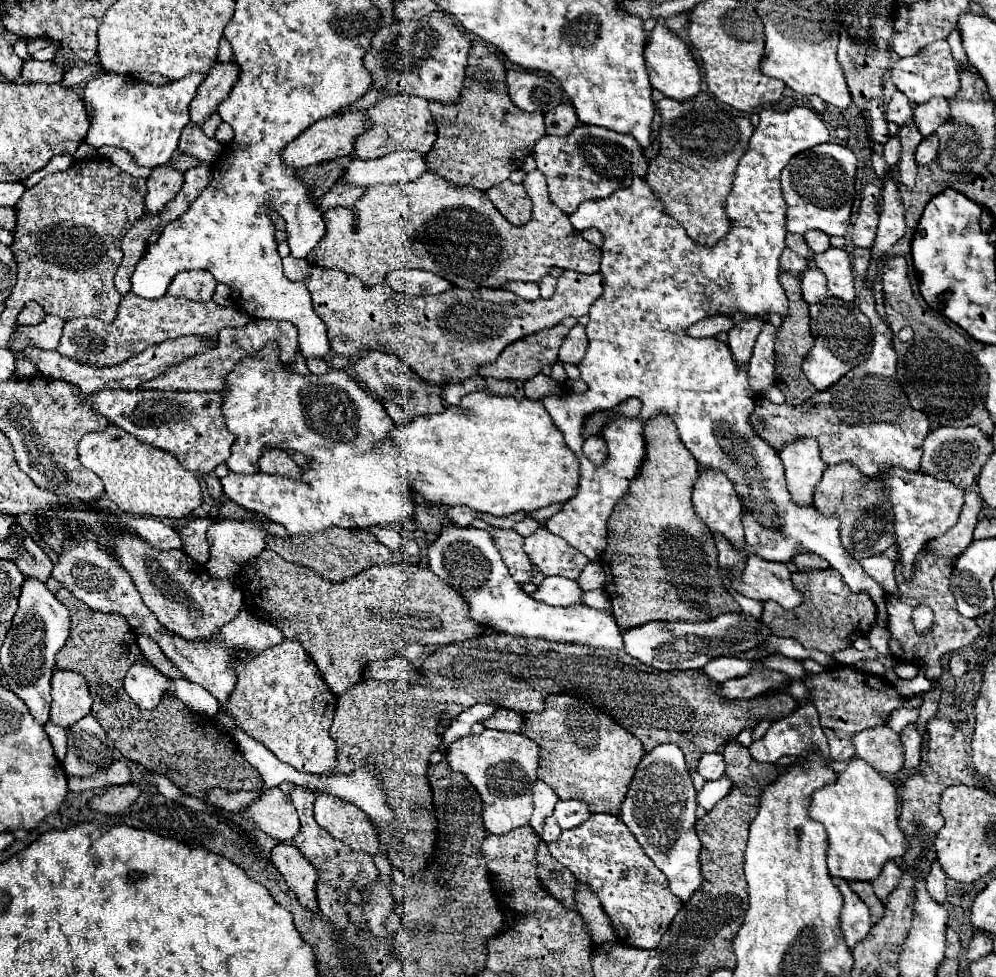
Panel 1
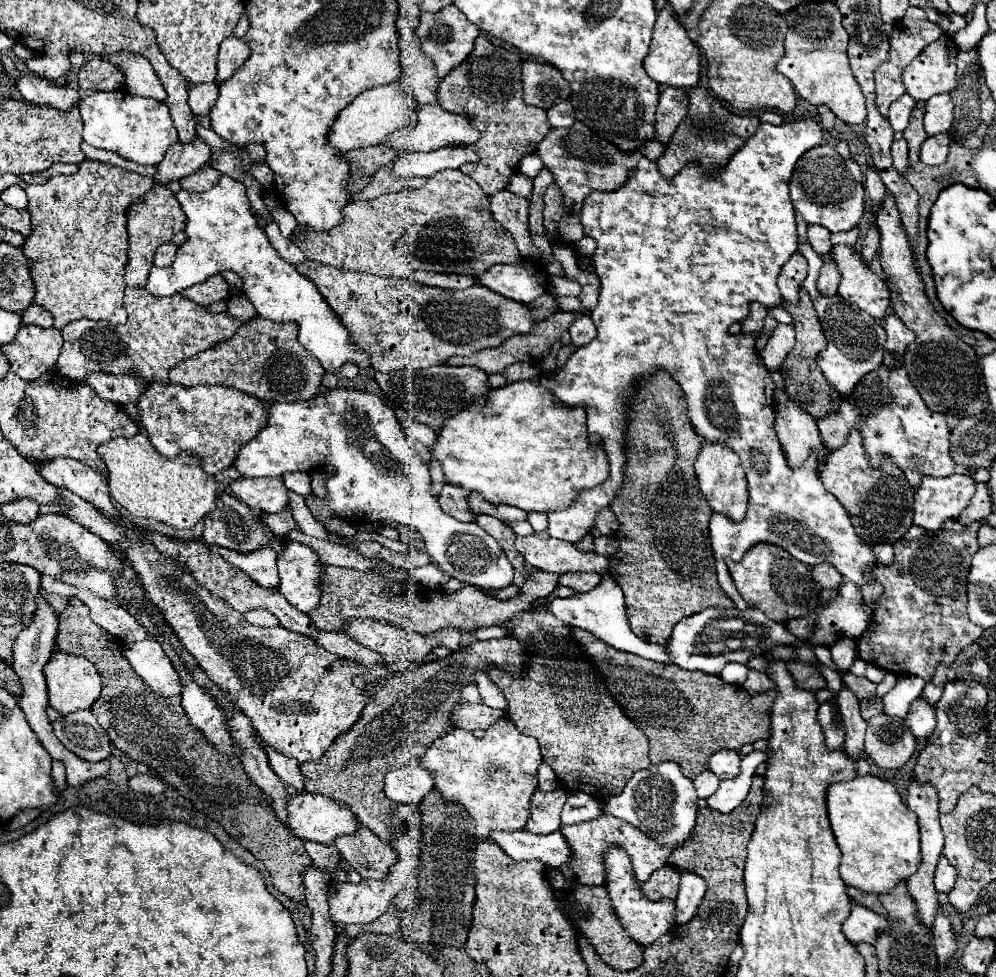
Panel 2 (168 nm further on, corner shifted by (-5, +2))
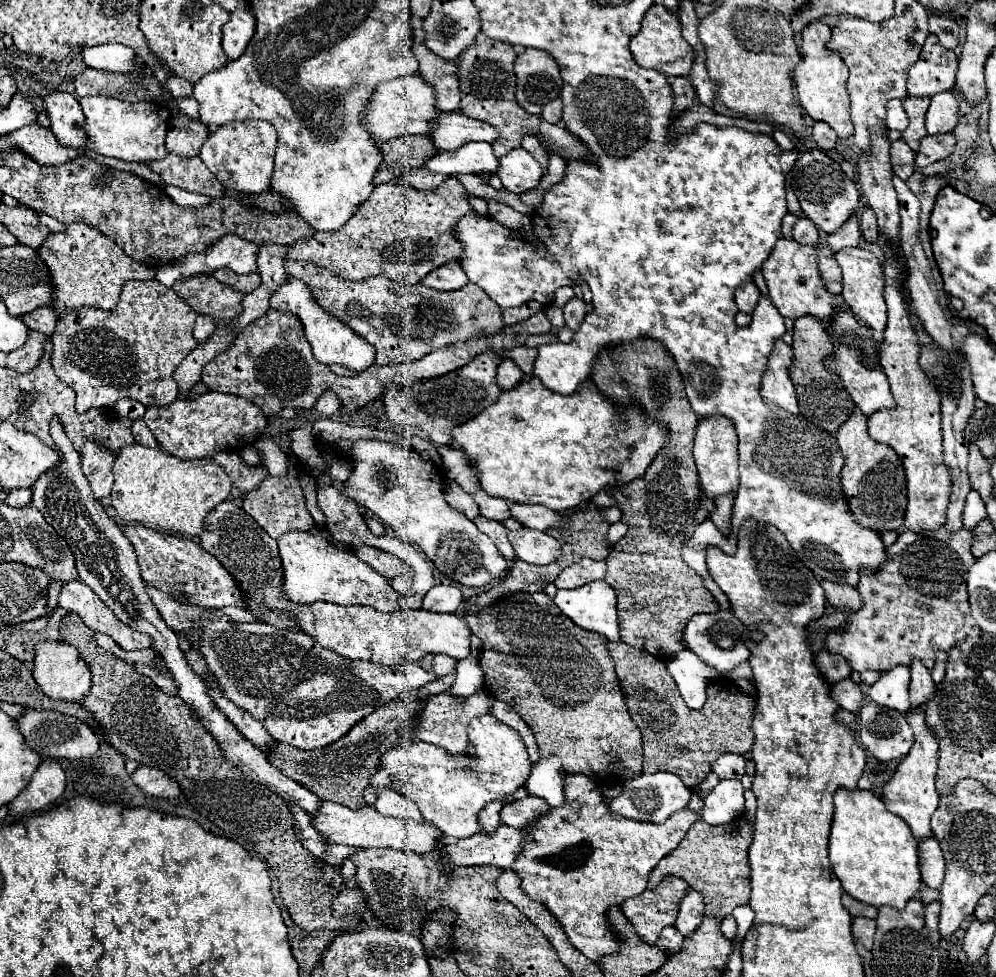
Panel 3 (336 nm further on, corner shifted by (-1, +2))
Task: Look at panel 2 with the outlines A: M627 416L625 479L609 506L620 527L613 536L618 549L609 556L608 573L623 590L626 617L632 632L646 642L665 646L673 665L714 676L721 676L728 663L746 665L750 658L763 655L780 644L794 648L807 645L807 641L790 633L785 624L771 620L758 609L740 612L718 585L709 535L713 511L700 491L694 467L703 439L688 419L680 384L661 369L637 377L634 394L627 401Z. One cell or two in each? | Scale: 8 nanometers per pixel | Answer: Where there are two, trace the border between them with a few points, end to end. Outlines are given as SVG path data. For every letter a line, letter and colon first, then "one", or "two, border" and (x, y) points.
A: two, border (733, 607), (705, 607), (692, 615), (683, 617), (671, 629), (666, 645)

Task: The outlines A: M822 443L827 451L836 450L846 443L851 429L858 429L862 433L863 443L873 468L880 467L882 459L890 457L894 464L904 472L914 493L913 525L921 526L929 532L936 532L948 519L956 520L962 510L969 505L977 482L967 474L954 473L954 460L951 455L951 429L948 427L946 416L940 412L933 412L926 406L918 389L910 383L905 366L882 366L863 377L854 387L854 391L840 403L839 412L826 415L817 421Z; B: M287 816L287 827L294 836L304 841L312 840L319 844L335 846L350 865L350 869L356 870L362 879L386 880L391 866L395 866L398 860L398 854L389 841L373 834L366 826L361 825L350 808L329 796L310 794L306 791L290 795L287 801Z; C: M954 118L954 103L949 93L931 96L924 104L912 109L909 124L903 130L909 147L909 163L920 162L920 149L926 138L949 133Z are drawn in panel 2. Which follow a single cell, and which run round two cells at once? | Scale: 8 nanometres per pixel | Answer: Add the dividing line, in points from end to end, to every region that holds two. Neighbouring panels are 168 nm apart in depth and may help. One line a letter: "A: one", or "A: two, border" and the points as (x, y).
A: two, border (955, 473), (947, 476), (926, 475), (914, 490)
B: two, border (360, 824), (353, 835), (341, 835), (333, 844)
C: two, border (924, 104), (922, 123), (924, 131), (928, 136)

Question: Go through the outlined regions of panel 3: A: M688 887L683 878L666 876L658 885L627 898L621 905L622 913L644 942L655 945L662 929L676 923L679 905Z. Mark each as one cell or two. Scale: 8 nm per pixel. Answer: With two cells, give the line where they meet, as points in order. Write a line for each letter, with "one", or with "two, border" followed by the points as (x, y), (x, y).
A: one

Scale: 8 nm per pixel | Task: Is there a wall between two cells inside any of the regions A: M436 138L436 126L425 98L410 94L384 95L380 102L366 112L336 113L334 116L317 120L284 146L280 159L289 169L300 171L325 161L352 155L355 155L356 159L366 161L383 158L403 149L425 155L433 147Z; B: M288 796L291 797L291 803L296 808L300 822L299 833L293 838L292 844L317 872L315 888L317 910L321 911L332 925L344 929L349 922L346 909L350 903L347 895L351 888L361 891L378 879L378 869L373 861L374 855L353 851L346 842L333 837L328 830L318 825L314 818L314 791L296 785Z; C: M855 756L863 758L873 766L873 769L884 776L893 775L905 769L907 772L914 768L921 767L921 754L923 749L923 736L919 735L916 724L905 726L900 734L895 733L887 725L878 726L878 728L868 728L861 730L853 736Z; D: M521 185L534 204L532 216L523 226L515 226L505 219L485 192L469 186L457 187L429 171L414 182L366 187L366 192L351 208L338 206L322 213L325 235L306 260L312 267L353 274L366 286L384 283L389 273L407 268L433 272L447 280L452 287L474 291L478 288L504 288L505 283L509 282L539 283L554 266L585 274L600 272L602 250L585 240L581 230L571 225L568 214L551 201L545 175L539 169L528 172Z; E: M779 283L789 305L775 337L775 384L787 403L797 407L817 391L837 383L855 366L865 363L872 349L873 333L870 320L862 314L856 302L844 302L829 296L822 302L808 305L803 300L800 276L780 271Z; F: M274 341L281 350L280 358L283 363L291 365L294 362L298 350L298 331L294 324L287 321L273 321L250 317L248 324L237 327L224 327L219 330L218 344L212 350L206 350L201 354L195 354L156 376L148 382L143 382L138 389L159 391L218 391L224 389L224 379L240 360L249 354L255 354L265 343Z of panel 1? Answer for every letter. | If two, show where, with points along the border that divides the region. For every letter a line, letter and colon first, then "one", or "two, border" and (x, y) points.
A: two, border (366, 112), (367, 127), (354, 140), (354, 154)
B: one
C: two, border (900, 734), (902, 751), (902, 768)
D: one
E: two, border (810, 305), (809, 331), (813, 343), (802, 360), (801, 368), (808, 381), (817, 390)
F: one

